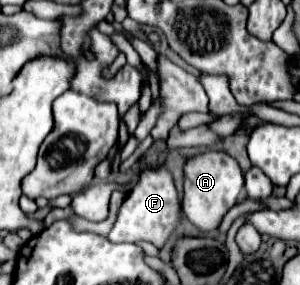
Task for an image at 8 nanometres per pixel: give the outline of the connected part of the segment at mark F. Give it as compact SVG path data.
M156 168L142 172L138 184L128 192L120 214L114 222L112 232L108 234L110 242L152 242L154 246L162 246L166 240L176 236L176 222L180 218L180 206L178 206L178 192L174 188L172 176L166 168Z

